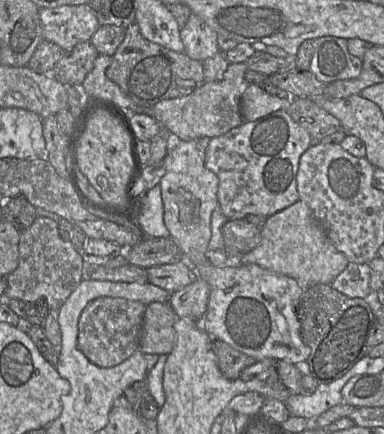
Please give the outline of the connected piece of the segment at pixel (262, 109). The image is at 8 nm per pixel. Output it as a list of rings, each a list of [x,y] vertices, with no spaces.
[[[250,84],[241,97],[240,111],[245,122],[252,122],[273,112],[287,110],[291,101],[272,96],[260,86]]]

